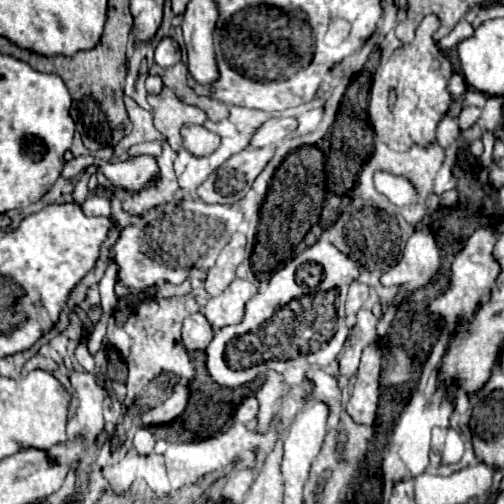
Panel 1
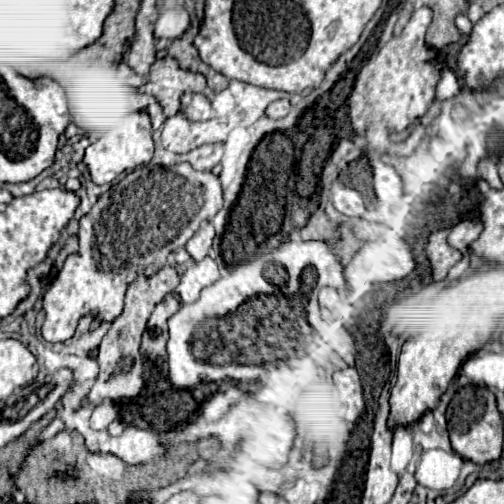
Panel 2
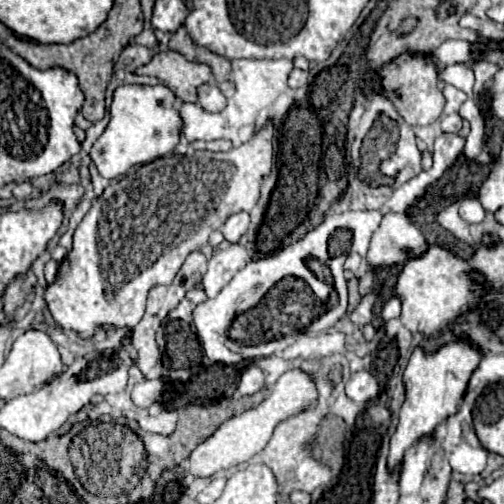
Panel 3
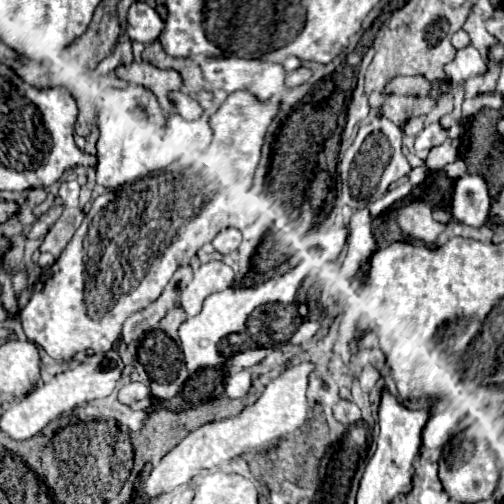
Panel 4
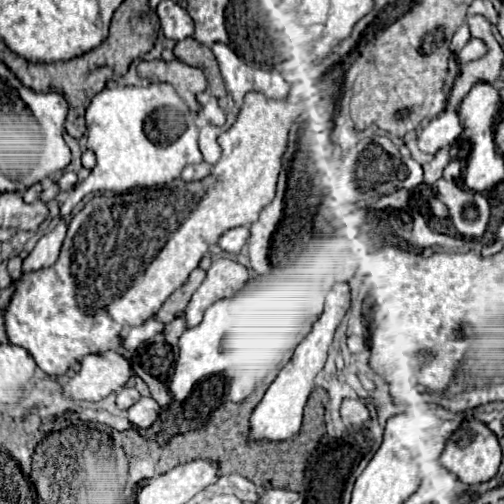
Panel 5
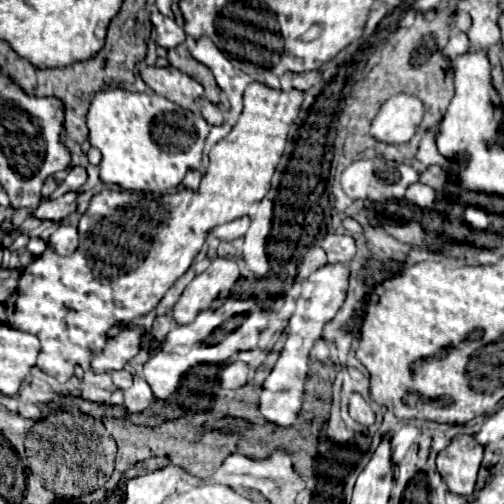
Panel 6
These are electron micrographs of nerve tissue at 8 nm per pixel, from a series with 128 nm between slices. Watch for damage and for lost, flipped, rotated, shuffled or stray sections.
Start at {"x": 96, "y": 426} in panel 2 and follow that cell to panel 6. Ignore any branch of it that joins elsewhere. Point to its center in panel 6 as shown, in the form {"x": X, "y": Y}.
{"x": 123, "y": 380}

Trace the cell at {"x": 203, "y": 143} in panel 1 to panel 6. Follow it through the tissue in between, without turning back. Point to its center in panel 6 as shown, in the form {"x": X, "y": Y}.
{"x": 213, "y": 115}

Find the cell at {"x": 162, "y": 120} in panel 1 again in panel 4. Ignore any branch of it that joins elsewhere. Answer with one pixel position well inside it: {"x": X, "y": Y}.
{"x": 160, "y": 83}

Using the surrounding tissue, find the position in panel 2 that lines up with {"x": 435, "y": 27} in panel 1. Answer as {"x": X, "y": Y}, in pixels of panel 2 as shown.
{"x": 435, "y": 14}

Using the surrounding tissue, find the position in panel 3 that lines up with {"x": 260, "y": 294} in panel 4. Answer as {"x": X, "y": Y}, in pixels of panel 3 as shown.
{"x": 277, "y": 273}

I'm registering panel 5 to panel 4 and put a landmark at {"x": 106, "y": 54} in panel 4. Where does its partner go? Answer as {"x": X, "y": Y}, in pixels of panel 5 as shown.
{"x": 128, "y": 52}

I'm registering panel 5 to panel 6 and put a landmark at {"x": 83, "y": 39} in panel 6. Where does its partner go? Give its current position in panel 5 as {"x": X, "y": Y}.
{"x": 83, "y": 40}

